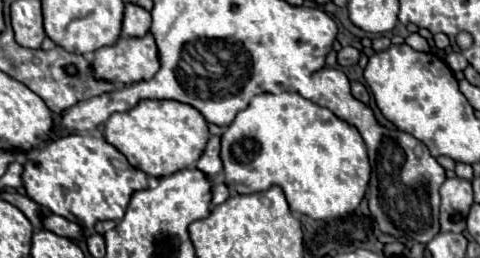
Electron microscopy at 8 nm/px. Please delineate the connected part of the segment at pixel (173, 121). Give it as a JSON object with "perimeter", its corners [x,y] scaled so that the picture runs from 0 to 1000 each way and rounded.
{"perimeter":[[[294,388],[281,419],[227,450],[219,543],[256,589],[273,643],[310,682],[340,690],[410,636],[435,543],[435,500],[419,434],[394,403],[369,388]]]}

